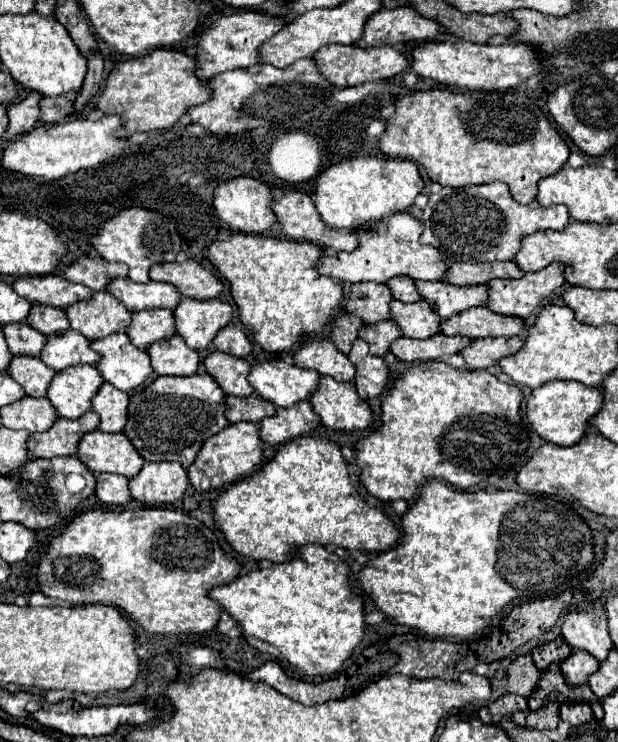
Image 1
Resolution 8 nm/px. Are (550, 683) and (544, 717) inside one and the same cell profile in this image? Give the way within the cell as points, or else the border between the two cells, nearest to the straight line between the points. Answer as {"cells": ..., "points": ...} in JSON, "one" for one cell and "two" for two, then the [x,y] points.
{"cells":"two","points":[[528,710],[537,711],[539,708],[544,707],[546,703],[559,703],[560,705]]}

